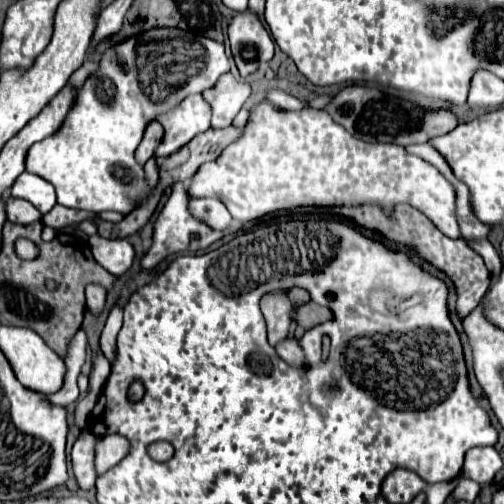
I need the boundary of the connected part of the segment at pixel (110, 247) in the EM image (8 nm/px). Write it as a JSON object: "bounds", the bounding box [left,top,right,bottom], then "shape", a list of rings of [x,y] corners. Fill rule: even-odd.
{"bounds":[90,234,134,276],"shape":[[[98,234],[90,236],[90,248],[92,256],[114,276],[122,276],[128,272],[134,264],[134,248],[128,244],[128,240],[106,240]]]}

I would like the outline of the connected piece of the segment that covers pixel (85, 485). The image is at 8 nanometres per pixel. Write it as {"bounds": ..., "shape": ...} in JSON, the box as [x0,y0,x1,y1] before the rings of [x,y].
{"bounds":[72,428,100,490],"shape":[[[86,428],[84,436],[78,438],[72,448],[72,468],[82,490],[90,490],[98,478],[94,466],[94,444],[98,444],[100,440],[100,436],[92,434],[92,430]]]}

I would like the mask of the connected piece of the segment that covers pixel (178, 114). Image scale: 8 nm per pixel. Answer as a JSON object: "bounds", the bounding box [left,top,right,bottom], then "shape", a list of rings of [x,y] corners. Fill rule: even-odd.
{"bounds":[156,94,210,157],"shape":[[[200,94],[188,96],[180,106],[162,114],[158,122],[164,126],[164,138],[156,148],[157,157],[169,156],[188,144],[196,134],[204,132],[210,124],[210,106]]]}

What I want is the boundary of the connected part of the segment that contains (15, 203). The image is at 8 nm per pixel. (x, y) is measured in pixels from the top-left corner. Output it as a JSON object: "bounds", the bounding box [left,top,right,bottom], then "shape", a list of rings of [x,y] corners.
{"bounds":[6,198,42,226],"shape":[[[10,198],[8,206],[6,206],[6,214],[8,214],[10,222],[22,224],[22,226],[42,220],[42,214],[38,214],[38,210],[34,210],[34,206],[30,206],[30,202],[18,200],[18,198]]]}

